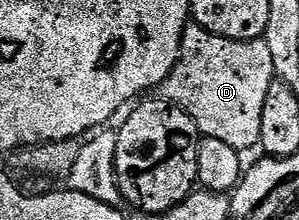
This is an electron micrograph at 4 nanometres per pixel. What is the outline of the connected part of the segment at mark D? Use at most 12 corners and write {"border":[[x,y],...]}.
{"border":[[183,30],[161,95],[200,136],[260,146],[266,38]]}

